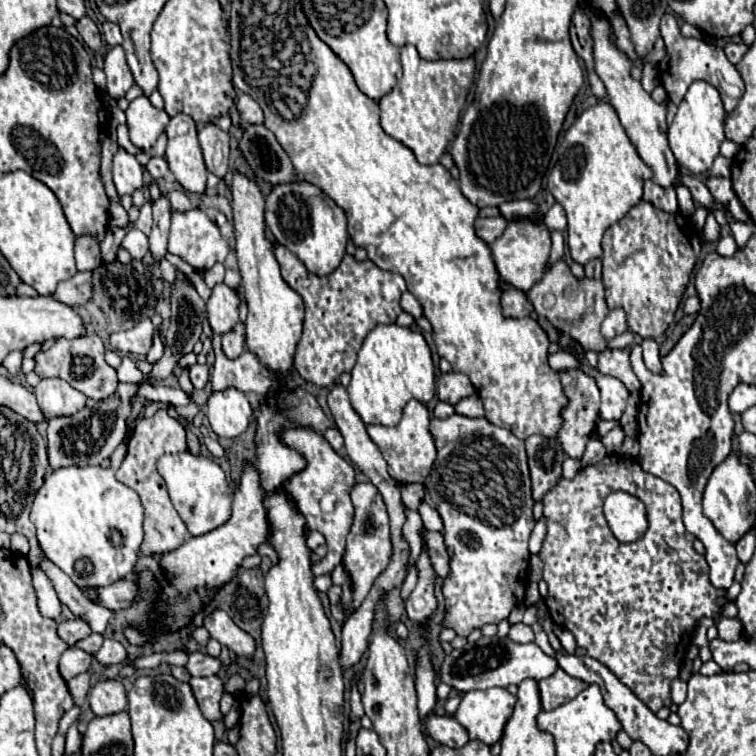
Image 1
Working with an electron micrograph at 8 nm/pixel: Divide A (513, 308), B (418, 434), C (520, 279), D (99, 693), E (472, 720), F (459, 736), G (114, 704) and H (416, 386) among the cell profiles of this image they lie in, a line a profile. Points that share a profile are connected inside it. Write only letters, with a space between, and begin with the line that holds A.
A
B
C
D G
E
F
H

